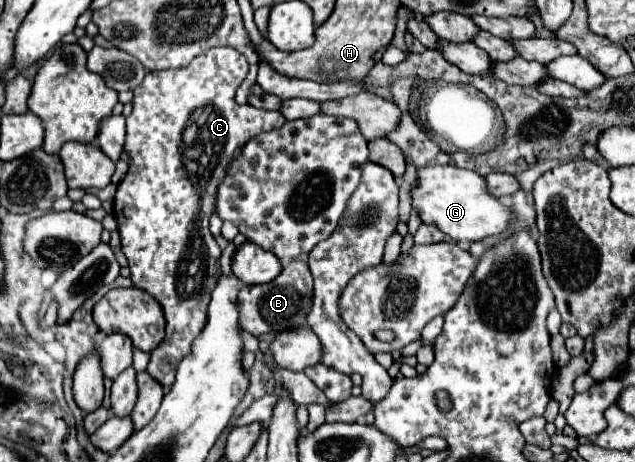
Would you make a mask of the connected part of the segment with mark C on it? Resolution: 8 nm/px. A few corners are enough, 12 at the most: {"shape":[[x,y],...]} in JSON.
{"shape":[[216,47],[146,73],[114,197],[134,287],[164,309],[170,389],[220,273],[216,191],[284,125],[236,105]]}

